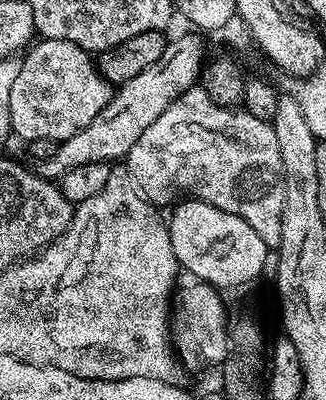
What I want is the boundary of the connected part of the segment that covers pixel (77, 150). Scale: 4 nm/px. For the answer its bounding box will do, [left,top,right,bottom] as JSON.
[41,32,204,179]

